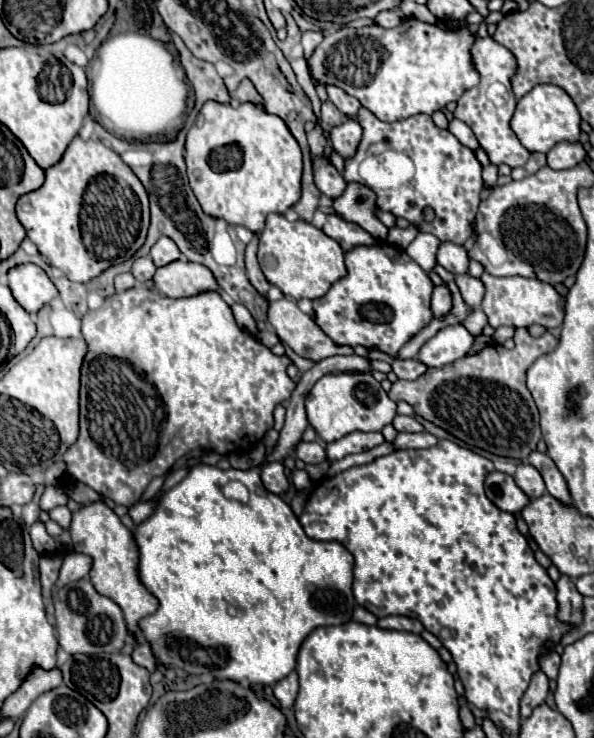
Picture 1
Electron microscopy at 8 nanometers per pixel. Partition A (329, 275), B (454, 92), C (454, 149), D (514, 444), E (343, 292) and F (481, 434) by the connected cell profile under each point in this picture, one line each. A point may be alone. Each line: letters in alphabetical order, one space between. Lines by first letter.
A
B
C
D F
E

